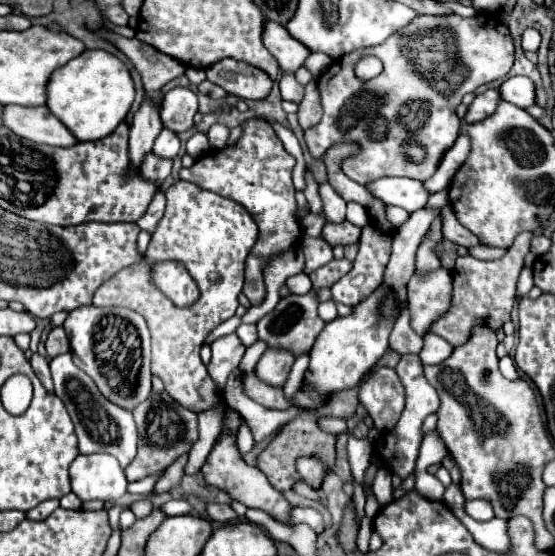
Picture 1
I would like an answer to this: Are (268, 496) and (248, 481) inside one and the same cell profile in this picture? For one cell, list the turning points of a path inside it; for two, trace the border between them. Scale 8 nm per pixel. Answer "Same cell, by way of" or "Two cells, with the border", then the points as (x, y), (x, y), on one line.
Same cell, by way of (258, 486)

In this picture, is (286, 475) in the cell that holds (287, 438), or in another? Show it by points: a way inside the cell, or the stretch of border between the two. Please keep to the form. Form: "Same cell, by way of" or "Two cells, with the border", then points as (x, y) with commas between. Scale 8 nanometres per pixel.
Same cell, by way of (287, 456)

